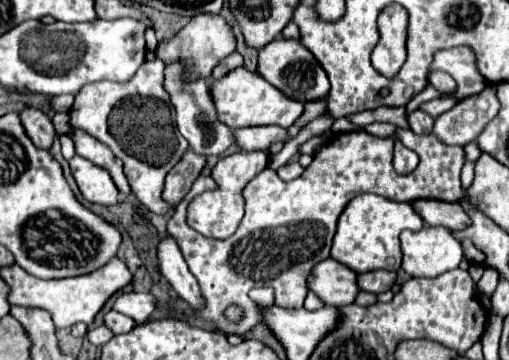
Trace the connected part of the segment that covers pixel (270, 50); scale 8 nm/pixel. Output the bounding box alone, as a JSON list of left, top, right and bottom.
[258,37,330,135]

